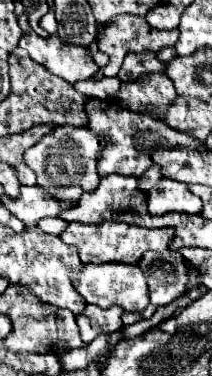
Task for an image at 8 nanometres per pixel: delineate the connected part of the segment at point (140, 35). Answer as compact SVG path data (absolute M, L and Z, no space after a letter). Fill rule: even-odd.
M117 17L109 29L101 29L99 33L99 51L109 55L109 65L103 67L93 79L103 79L103 77L113 77L119 73L121 63L127 53L135 51L145 51L145 49L163 49L163 47L173 47L177 41L177 31L157 31L149 27L149 23L141 17Z

